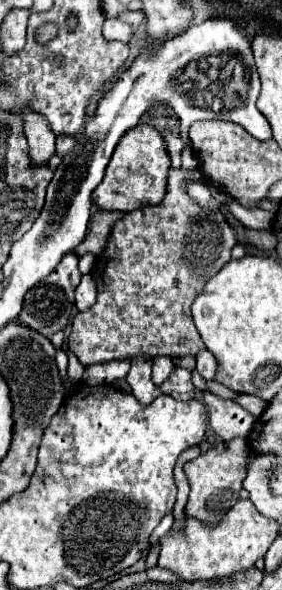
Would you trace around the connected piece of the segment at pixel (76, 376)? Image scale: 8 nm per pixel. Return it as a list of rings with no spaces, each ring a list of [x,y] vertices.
[[[71,351],[67,353],[67,357],[69,357],[69,365],[67,365],[67,377],[69,377],[71,381],[81,381],[85,367],[79,363],[79,359],[77,359],[77,357],[75,357]]]

